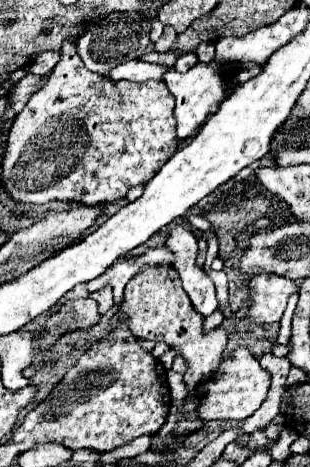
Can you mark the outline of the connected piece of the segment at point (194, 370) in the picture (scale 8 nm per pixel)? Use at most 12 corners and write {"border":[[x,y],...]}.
{"border":[[148,268],[120,312],[136,338],[188,360],[188,388],[220,366],[226,330],[204,334],[178,272]]}

